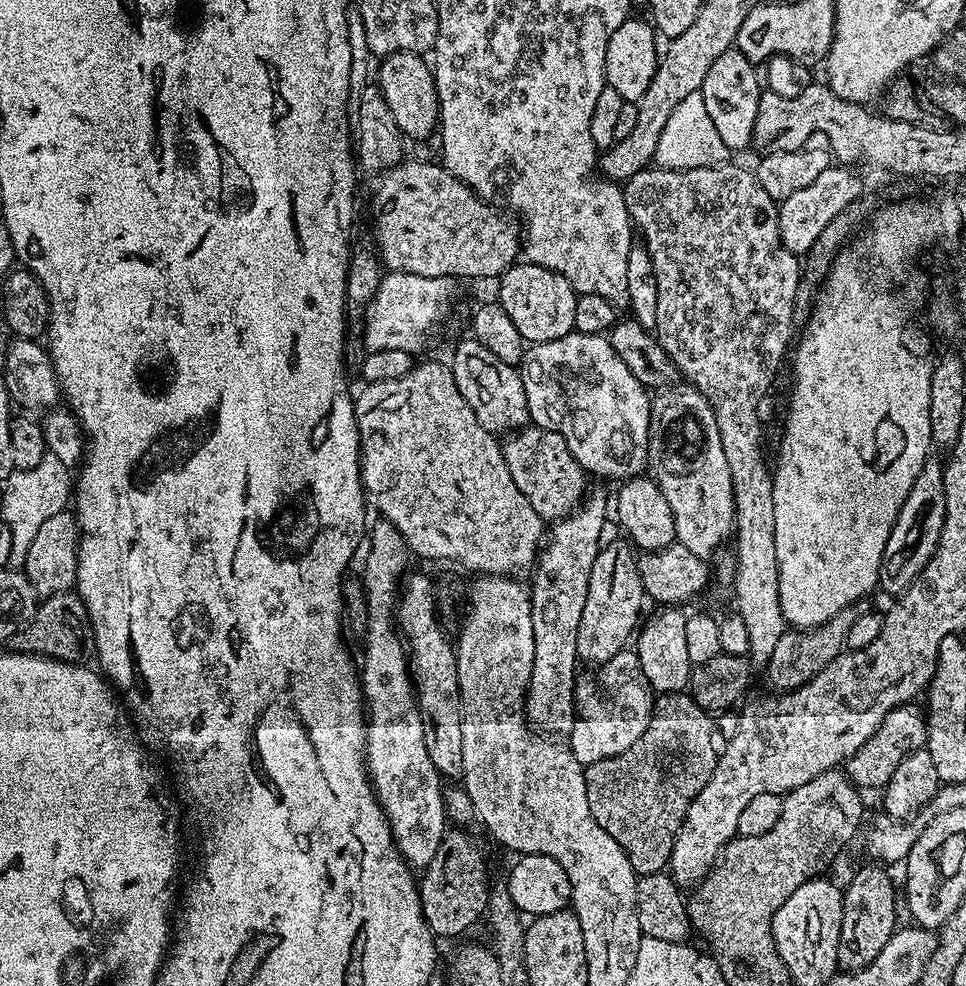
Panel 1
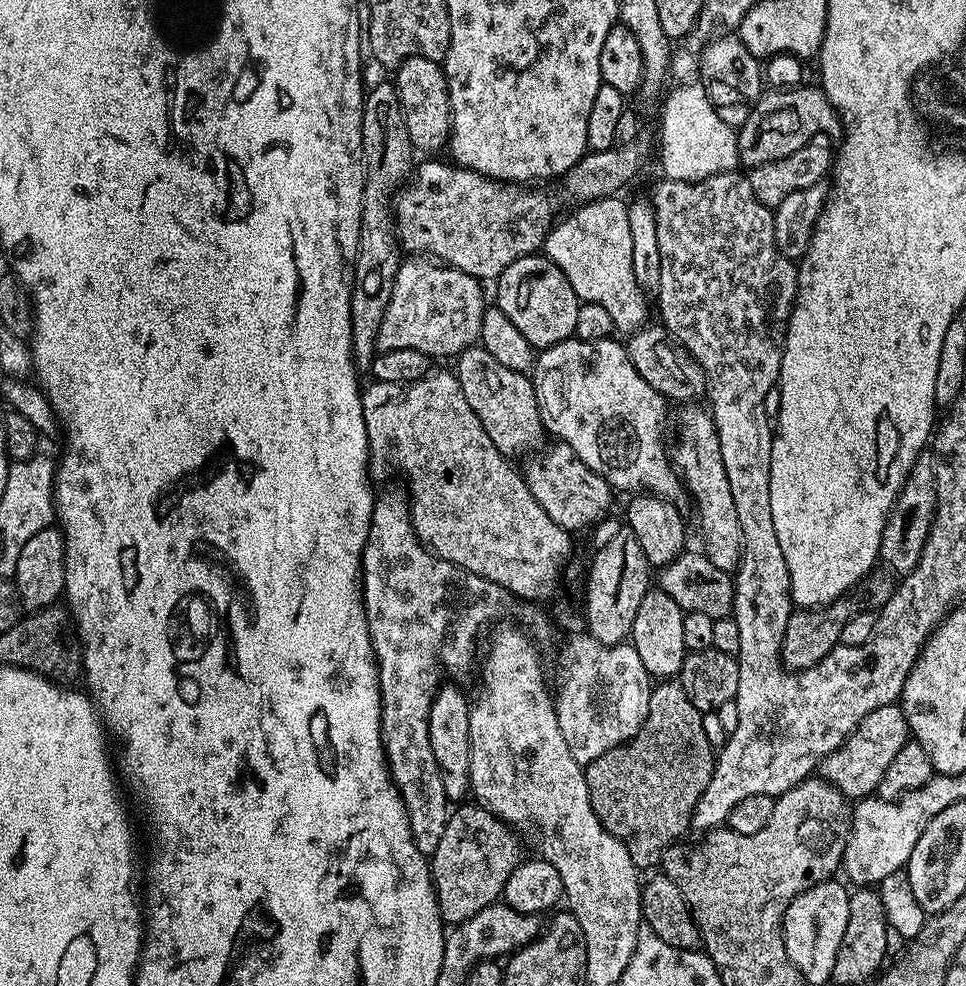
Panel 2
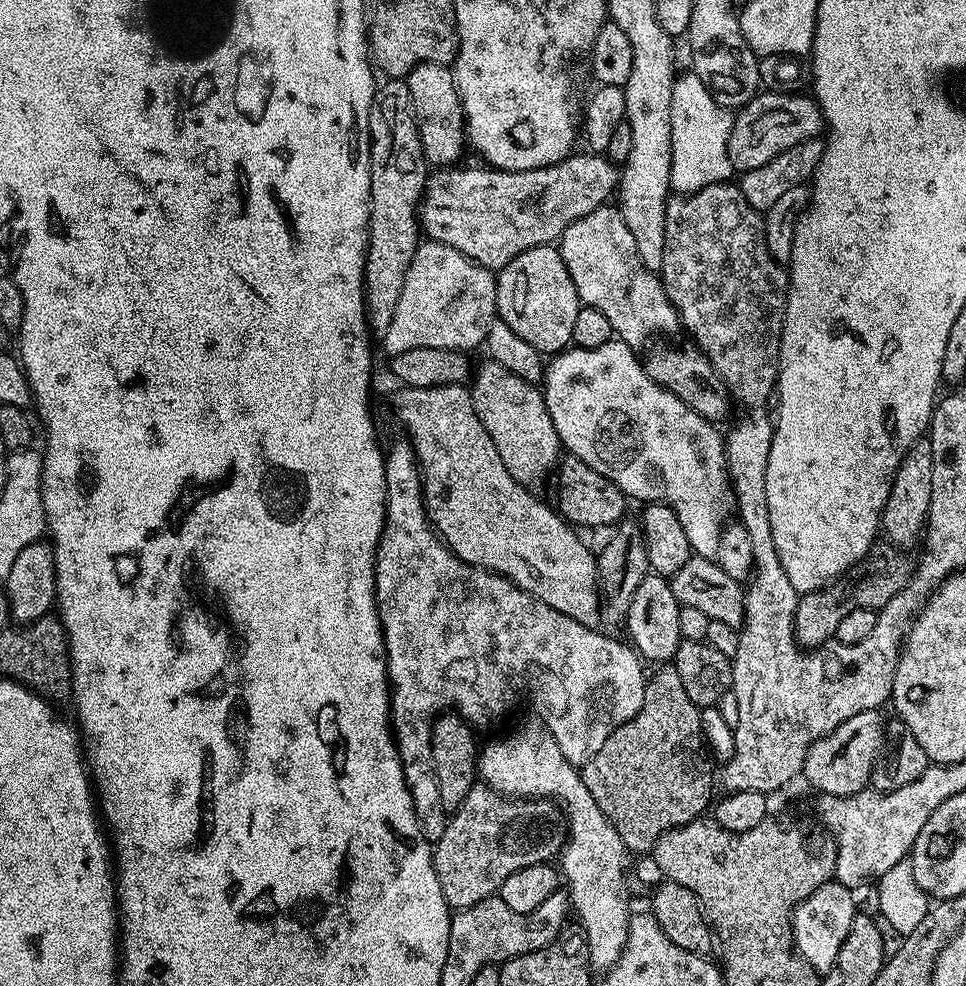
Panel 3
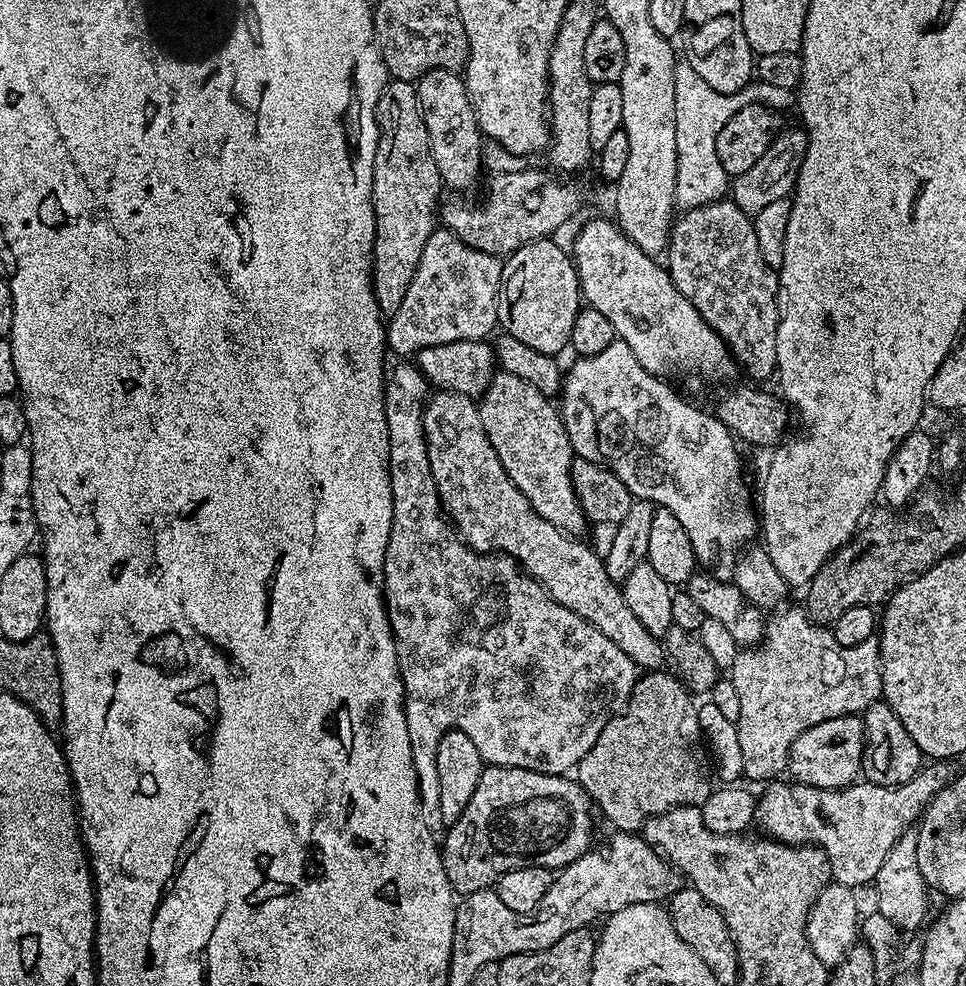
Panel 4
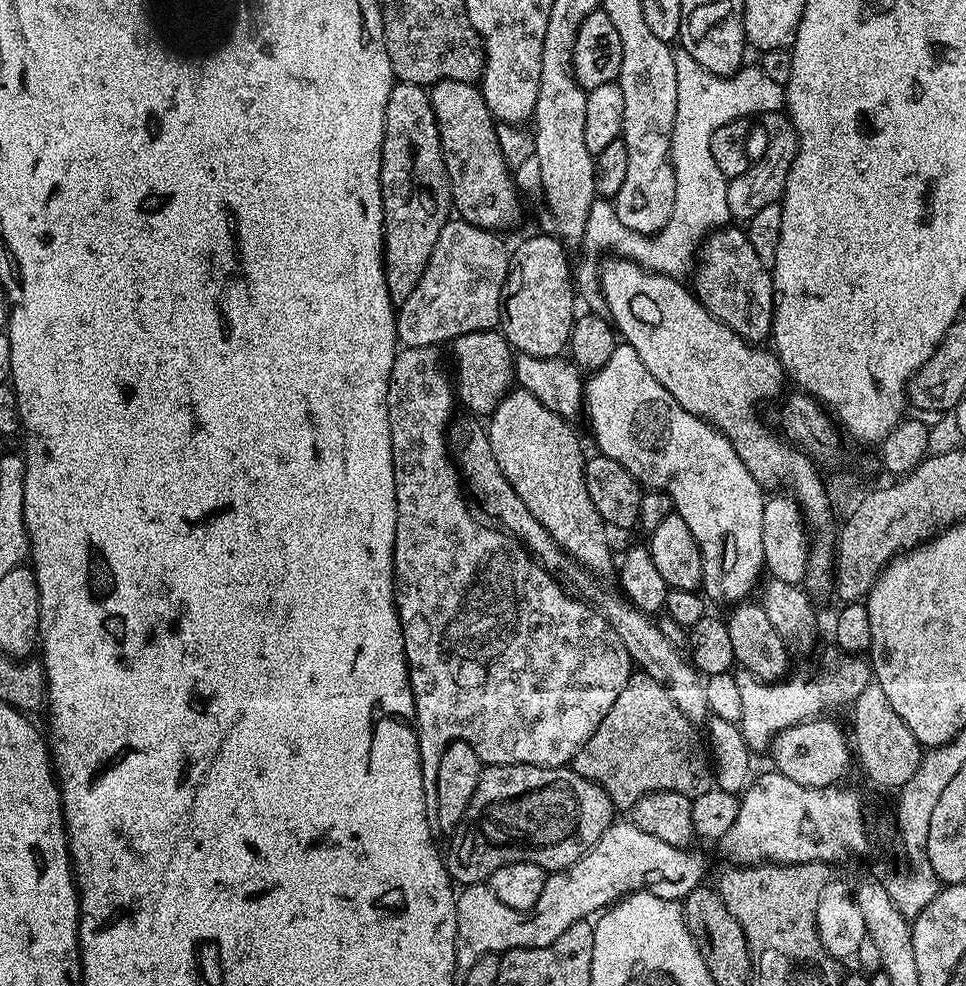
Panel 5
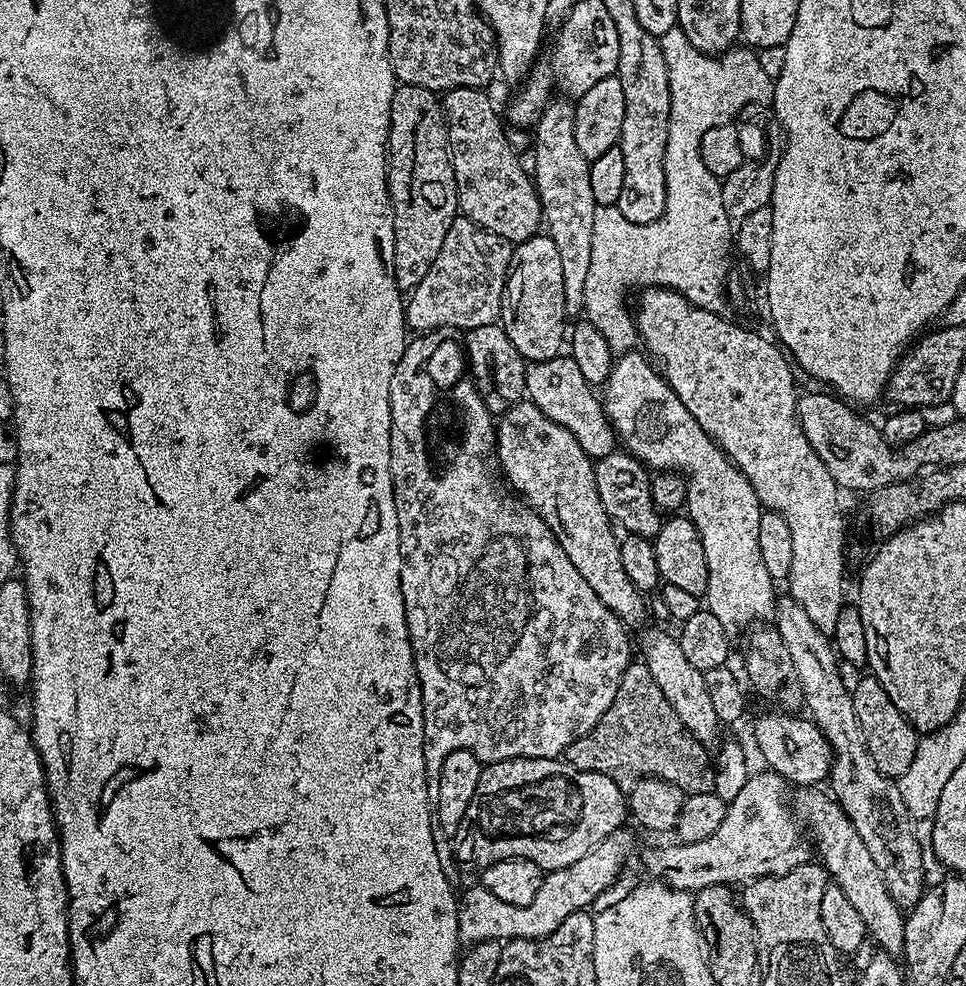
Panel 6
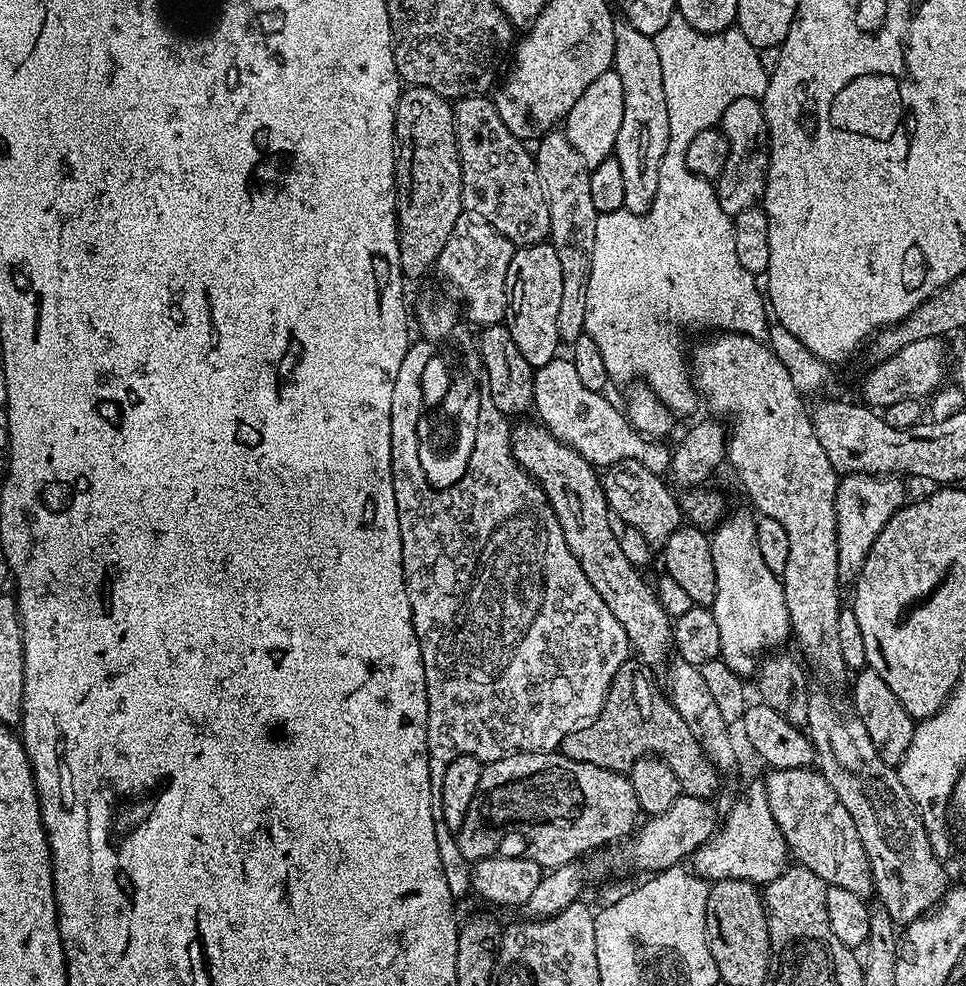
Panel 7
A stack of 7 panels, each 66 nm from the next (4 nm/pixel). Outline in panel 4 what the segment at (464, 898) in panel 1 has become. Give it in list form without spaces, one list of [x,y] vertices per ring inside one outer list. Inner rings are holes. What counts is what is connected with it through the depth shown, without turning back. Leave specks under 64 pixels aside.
[[[485,767],[478,778],[474,798],[470,798],[470,806],[462,810],[462,818],[450,825],[448,837],[442,840],[444,869],[453,893],[466,897],[483,888],[492,888],[494,881],[502,874],[526,866],[559,870],[572,864],[589,851],[592,812],[594,816],[594,805],[584,792],[584,787],[567,775],[535,772],[533,768]]]

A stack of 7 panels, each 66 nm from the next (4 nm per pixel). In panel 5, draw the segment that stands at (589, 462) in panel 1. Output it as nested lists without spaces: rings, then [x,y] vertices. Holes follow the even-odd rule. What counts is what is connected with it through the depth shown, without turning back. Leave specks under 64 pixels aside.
[[[623,342],[617,343],[606,366],[587,377],[582,408],[586,416],[588,412],[588,420],[592,423],[595,451],[618,462],[620,466],[626,466],[626,470],[630,470],[633,478],[645,489],[665,492],[672,500],[675,515],[690,526],[690,534],[694,534],[694,542],[698,542],[702,554],[703,595],[709,601],[717,600],[727,606],[747,601],[751,597],[748,595],[757,591],[758,581],[765,571],[762,510],[766,492],[754,474],[746,470],[732,443],[713,424],[682,410],[682,406],[674,402],[670,390],[666,390],[666,386],[662,386],[662,382],[658,382],[650,370],[646,370],[634,346]]]

